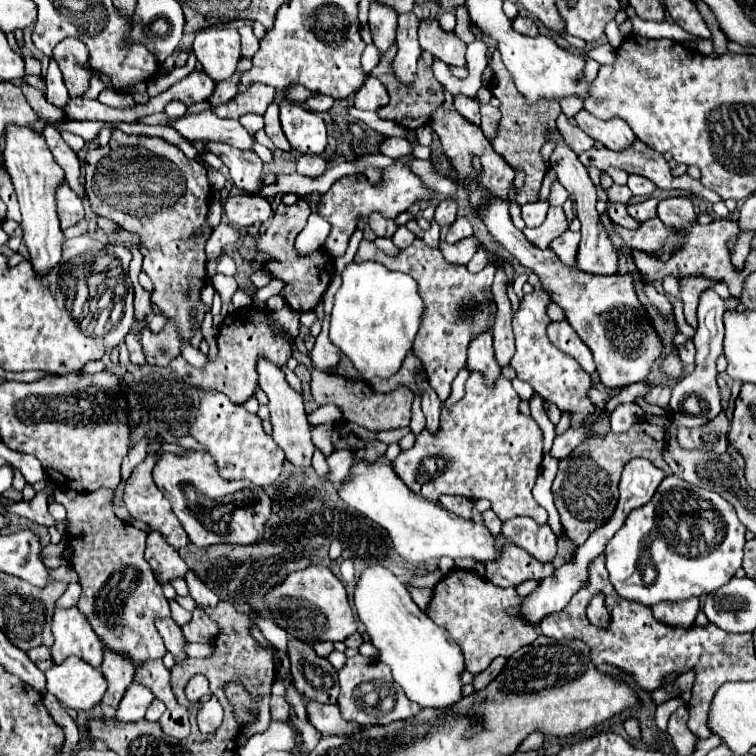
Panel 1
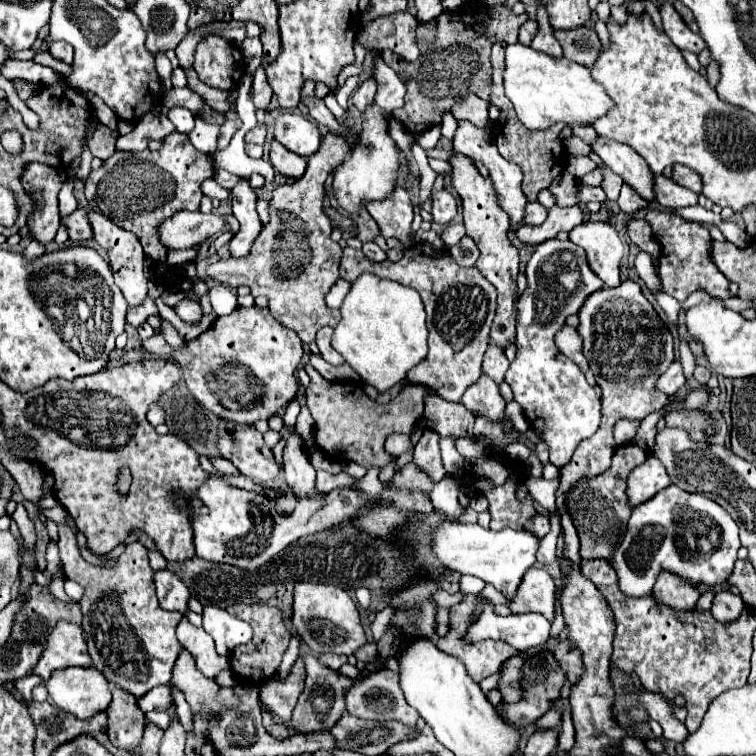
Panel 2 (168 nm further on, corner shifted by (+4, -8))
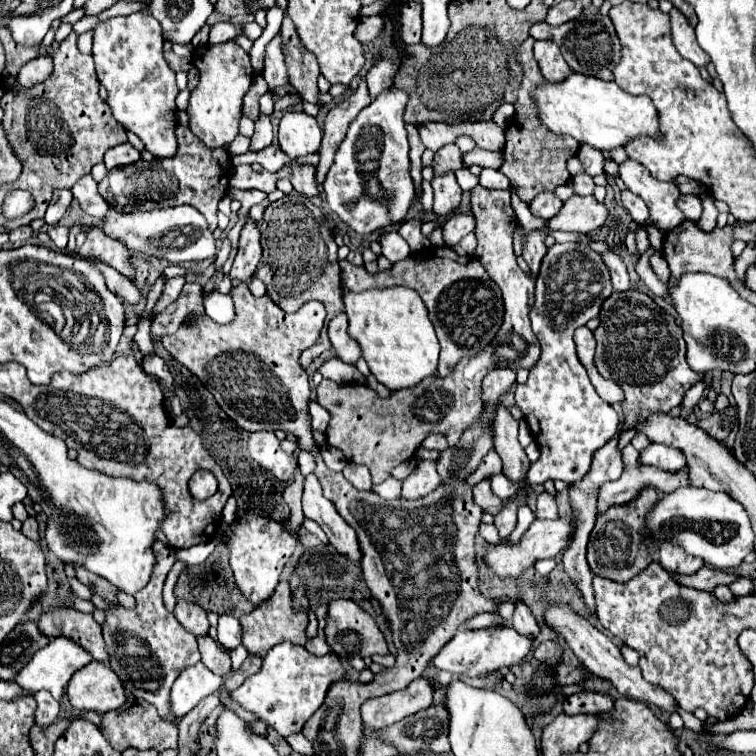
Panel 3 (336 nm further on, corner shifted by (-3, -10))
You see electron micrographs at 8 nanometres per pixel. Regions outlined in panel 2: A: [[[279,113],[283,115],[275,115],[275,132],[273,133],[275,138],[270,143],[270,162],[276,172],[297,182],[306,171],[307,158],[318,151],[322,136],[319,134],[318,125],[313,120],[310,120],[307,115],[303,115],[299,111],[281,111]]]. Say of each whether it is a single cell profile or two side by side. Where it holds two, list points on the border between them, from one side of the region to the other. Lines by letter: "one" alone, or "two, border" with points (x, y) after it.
A: two, border (274, 140), (276, 139), (284, 147), (306, 158)

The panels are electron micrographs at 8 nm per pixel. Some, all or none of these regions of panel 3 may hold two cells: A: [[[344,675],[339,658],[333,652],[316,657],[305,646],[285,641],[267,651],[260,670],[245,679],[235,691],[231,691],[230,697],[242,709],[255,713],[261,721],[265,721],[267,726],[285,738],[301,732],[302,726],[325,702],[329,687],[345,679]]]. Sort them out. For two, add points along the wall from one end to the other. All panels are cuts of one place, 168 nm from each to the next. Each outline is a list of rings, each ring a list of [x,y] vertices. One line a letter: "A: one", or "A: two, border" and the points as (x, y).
A: one

